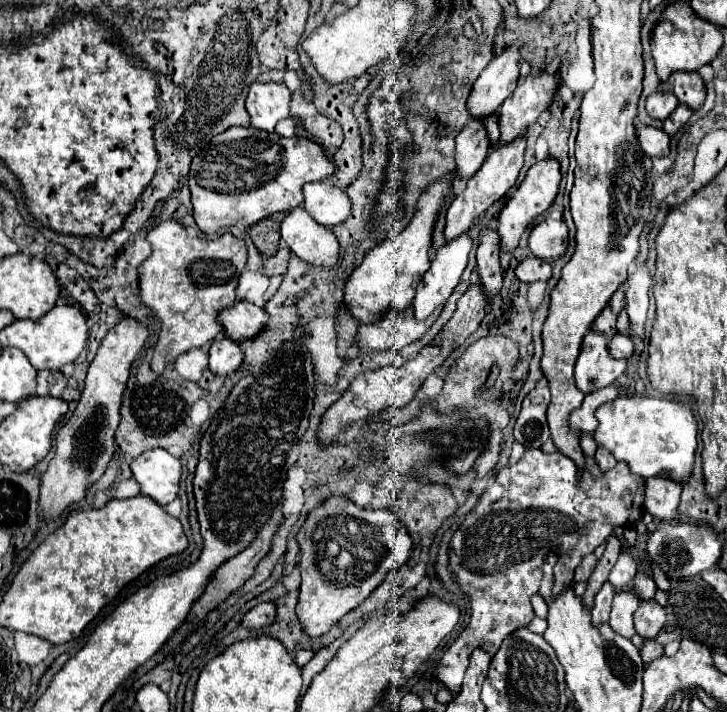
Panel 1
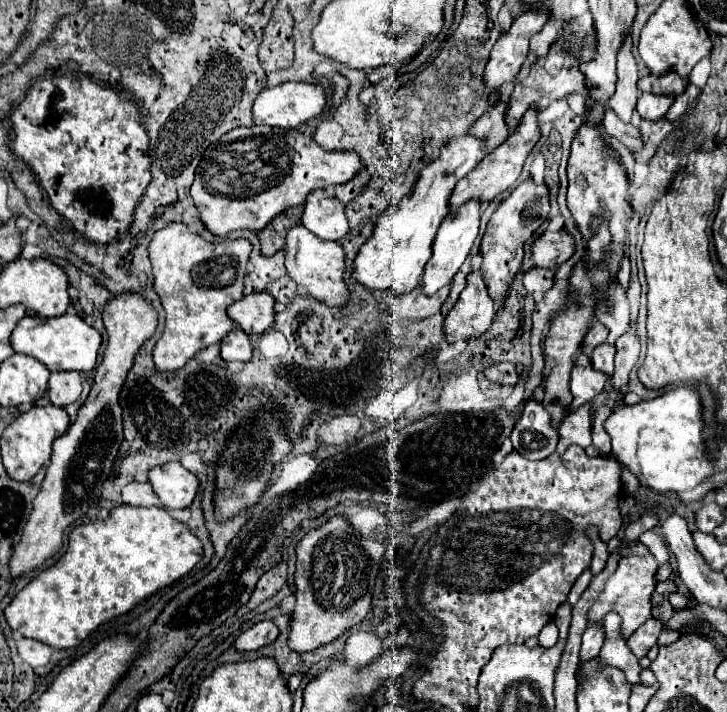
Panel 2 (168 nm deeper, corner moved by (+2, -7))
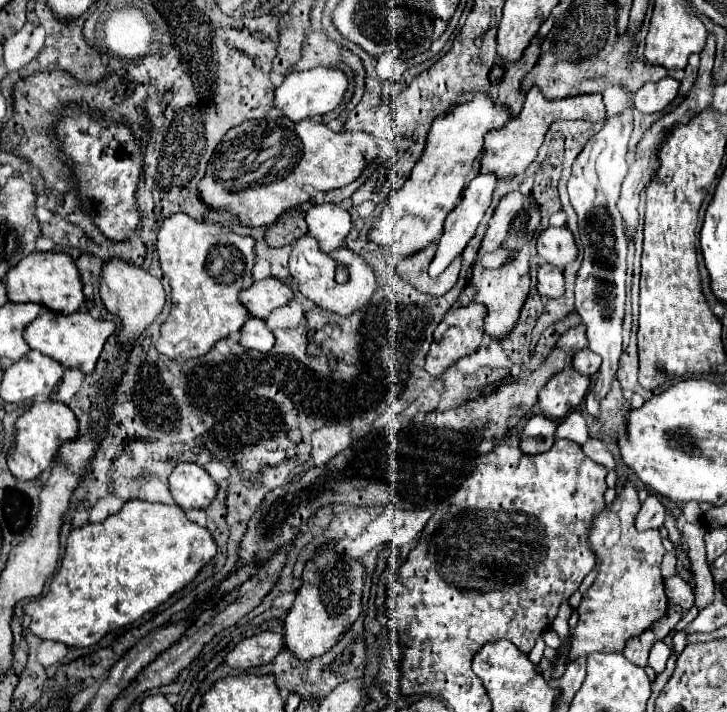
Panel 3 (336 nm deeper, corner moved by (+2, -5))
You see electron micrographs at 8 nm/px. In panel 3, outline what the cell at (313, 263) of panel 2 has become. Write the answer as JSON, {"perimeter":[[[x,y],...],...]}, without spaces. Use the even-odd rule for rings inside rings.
{"perimeter":[[[306,234],[304,238],[300,238],[294,244],[292,254],[290,254],[290,274],[292,274],[296,288],[308,300],[312,300],[316,306],[330,310],[330,312],[336,312],[340,316],[350,316],[352,312],[360,310],[372,298],[374,290],[378,288],[374,268],[370,264],[366,264],[366,260],[362,256],[354,254],[350,248],[340,248],[340,250],[334,250],[332,254],[324,254],[316,246],[316,240],[310,234]],[[340,262],[350,268],[350,282],[346,282],[346,284],[338,284],[334,280],[334,272],[336,272],[336,266]]]}

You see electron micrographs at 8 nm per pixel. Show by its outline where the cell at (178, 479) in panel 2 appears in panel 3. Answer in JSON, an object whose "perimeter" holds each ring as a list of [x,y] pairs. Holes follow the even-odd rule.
{"perimeter":[[[192,462],[178,464],[168,482],[178,506],[128,500],[118,514],[104,522],[70,532],[62,566],[54,574],[50,590],[24,604],[24,612],[32,618],[30,630],[38,638],[78,648],[98,644],[110,630],[126,626],[166,602],[216,556],[218,546],[212,534],[190,522],[184,510],[210,506],[218,484],[202,466]]]}

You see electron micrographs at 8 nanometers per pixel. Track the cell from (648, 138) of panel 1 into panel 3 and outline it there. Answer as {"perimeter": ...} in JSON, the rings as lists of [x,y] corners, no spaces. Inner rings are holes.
{"perimeter":[[[532,86],[526,92],[526,102],[524,108],[518,116],[510,118],[502,128],[490,130],[486,134],[486,144],[484,144],[484,154],[482,154],[482,170],[480,172],[494,172],[498,178],[506,178],[510,174],[520,174],[524,172],[530,162],[536,158],[544,134],[548,132],[550,124],[556,120],[588,120],[588,122],[600,122],[604,120],[604,104],[602,104],[602,94],[580,94],[580,96],[570,96],[562,100],[546,100],[542,92]]]}

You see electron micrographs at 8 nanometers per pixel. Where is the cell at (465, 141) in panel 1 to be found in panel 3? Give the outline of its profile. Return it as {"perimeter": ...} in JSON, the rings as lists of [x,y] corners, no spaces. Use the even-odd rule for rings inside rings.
{"perimeter":[[[534,36],[530,46],[524,50],[522,58],[516,64],[508,66],[504,78],[498,84],[498,102],[506,102],[512,108],[512,116],[516,116],[522,110],[524,94],[520,90],[520,84],[524,74],[528,74],[536,64],[538,56],[540,56],[540,38]]]}

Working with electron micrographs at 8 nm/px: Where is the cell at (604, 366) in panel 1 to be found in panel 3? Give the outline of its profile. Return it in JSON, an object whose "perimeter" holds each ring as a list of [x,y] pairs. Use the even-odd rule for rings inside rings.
{"perimeter":[[[576,372],[556,374],[540,390],[538,406],[546,418],[560,420],[570,412],[570,408],[576,408],[584,400],[588,386],[590,386],[588,376]]]}

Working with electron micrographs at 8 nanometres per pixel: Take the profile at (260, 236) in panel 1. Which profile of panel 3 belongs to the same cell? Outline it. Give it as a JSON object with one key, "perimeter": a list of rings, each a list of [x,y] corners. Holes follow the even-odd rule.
{"perimeter":[[[314,202],[302,204],[300,210],[298,210],[298,206],[296,206],[296,208],[292,208],[292,210],[284,212],[284,214],[266,230],[266,242],[268,242],[270,246],[286,246],[286,244],[294,244],[298,238],[302,238],[302,236],[308,232],[304,216],[306,216],[306,210],[308,210],[310,206],[314,206]]]}

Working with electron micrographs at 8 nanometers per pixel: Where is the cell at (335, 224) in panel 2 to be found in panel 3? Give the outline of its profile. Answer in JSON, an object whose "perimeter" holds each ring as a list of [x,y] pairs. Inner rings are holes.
{"perimeter":[[[330,202],[312,206],[306,214],[306,222],[308,222],[308,234],[316,238],[320,250],[326,254],[340,248],[352,228],[348,210]]]}

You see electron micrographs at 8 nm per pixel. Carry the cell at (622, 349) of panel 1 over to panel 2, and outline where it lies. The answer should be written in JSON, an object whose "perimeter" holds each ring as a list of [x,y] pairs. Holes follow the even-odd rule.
{"perimeter":[[[600,344],[592,352],[592,364],[596,370],[612,374],[614,372],[614,356],[616,356],[614,344]]]}

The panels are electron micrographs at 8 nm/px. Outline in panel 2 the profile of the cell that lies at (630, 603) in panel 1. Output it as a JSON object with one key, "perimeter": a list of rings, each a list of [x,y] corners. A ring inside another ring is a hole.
{"perimeter":[[[608,612],[604,616],[606,642],[600,650],[600,660],[602,664],[612,664],[616,668],[622,668],[630,684],[640,684],[640,664],[638,664],[638,658],[628,648],[626,638],[620,632],[620,624],[622,624],[622,618],[616,612]]]}

